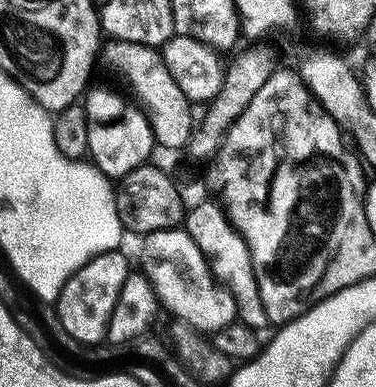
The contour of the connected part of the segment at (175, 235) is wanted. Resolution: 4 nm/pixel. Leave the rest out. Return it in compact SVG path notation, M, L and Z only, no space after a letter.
M185 228L153 230L145 235L146 267L144 273L154 286L159 303L174 313L179 322L187 322L199 332L213 332L235 321L236 304L226 287L210 271L206 258L196 248Z

